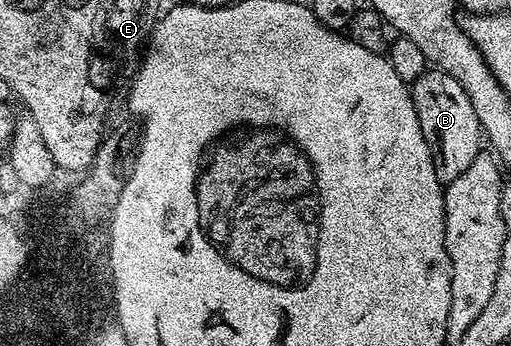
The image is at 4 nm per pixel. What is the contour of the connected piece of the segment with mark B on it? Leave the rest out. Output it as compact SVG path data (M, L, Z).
M427 69L413 83L412 94L416 117L420 117L420 133L424 133L424 141L428 141L436 177L443 185L456 181L456 177L476 161L484 147L482 126L476 117L476 109L472 109L472 101L468 101L468 93L464 93L456 77L437 69Z

